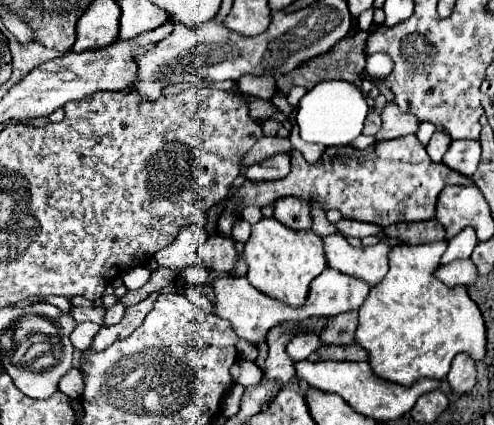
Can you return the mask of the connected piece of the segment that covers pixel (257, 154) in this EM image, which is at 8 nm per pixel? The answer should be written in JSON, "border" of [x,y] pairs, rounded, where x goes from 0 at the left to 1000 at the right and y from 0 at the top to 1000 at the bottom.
{"border":[[[563,318],[530,322],[518,341],[510,341],[510,355],[502,355],[502,369],[494,374],[494,393],[506,393],[538,369],[559,365],[559,360],[579,360],[587,351],[591,351],[591,341],[579,322],[563,322]]]}

